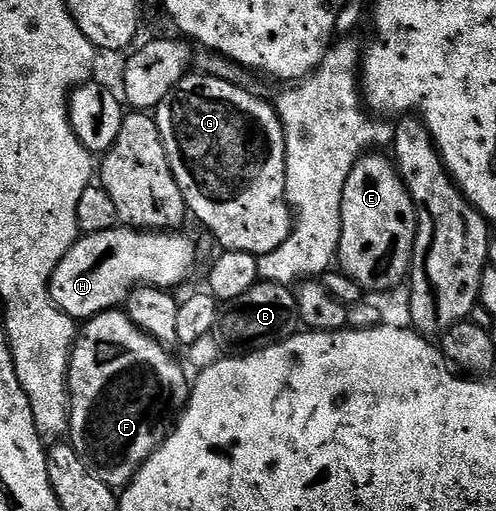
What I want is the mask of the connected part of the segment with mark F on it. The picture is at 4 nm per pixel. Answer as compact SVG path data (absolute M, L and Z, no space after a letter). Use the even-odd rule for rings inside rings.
M115 308L87 318L77 331L74 348L70 352L70 371L66 384L70 391L70 429L68 441L84 460L90 473L111 488L125 488L136 472L154 455L163 437L162 417L173 398L185 399L188 394L183 363L170 355L171 351L152 336L144 333L125 312Z

